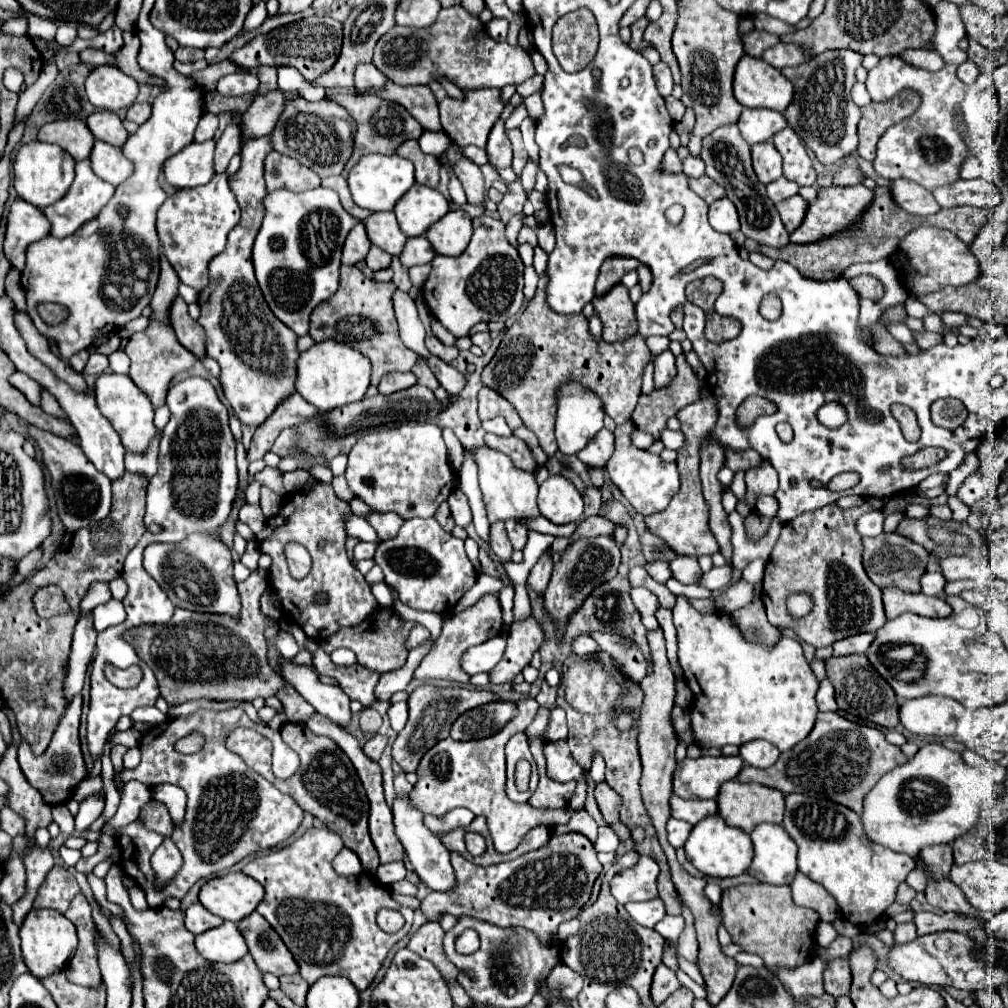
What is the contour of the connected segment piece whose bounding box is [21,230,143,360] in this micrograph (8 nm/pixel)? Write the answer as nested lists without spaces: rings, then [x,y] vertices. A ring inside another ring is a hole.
[[[75,232],[67,238],[53,238],[47,236],[39,242],[33,242],[27,248],[27,266],[23,270],[21,276],[21,284],[25,288],[25,296],[27,296],[27,313],[31,316],[35,328],[43,336],[47,338],[55,338],[61,358],[67,360],[73,354],[77,354],[83,348],[89,348],[93,342],[93,336],[101,334],[101,332],[111,332],[123,324],[127,324],[129,320],[141,316],[143,308],[133,308],[129,312],[125,310],[111,310],[101,294],[101,280],[103,274],[109,266],[111,254],[109,254],[109,244],[103,242],[101,234],[91,234],[91,236],[83,236],[83,232]],[[43,302],[53,302],[53,304],[61,304],[69,310],[69,316],[55,324],[49,326],[41,320],[37,306]]]

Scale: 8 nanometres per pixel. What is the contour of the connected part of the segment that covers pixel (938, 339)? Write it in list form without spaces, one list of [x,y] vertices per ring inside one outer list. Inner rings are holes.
[[[923,330],[923,332],[913,332],[913,334],[915,334],[915,340],[917,340],[917,346],[923,348],[923,350],[927,350],[929,346],[937,346],[937,344],[943,342],[943,336],[931,334],[931,332],[927,332],[927,330]]]

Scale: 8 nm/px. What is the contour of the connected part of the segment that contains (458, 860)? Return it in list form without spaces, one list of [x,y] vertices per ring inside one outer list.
[[[579,832],[553,836],[539,850],[487,868],[471,864],[459,852],[451,852],[451,866],[455,870],[455,886],[447,892],[429,892],[421,902],[427,920],[437,920],[443,912],[473,916],[505,928],[523,926],[547,944],[561,922],[577,918],[591,896],[593,882],[603,870],[593,842]]]

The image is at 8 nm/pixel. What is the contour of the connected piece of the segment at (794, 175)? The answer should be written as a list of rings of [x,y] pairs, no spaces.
[[[785,128],[781,130],[781,134],[775,134],[773,142],[779,154],[783,156],[783,176],[787,180],[797,182],[799,186],[813,186],[815,168],[799,136],[791,128]]]

